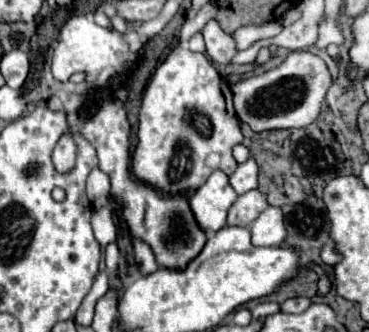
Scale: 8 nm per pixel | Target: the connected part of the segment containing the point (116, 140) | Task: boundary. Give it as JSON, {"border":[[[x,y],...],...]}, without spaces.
{"border":[[[102,99],[96,107],[96,111],[82,115],[80,111],[66,113],[68,115],[68,125],[70,133],[62,135],[62,139],[54,147],[54,167],[60,173],[66,173],[74,167],[78,147],[74,143],[72,133],[82,133],[86,135],[84,129],[94,129],[96,131],[96,153],[100,159],[100,169],[110,177],[112,183],[112,197],[116,203],[122,207],[124,221],[128,225],[130,237],[140,239],[146,245],[150,245],[156,263],[164,269],[186,269],[188,263],[202,251],[206,245],[206,233],[198,227],[194,213],[190,211],[190,197],[188,195],[164,195],[162,191],[138,181],[134,173],[130,171],[130,121],[126,117],[126,109],[118,101]]]}

